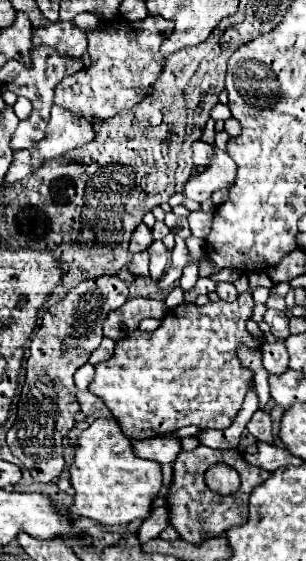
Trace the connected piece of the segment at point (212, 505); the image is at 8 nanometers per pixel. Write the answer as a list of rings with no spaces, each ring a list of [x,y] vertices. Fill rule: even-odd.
[[[198,446],[192,452],[182,452],[176,458],[174,476],[172,476],[172,484],[168,490],[168,506],[172,508],[174,530],[182,536],[182,540],[186,540],[190,544],[200,544],[208,538],[222,536],[228,528],[246,524],[248,522],[248,498],[250,498],[252,490],[258,484],[262,484],[264,480],[268,480],[270,476],[272,476],[272,472],[250,466],[242,458],[242,452],[238,452],[238,450],[214,450],[208,446]],[[220,462],[232,466],[240,476],[240,490],[236,490],[230,496],[220,496],[220,494],[212,492],[204,480],[206,470]]]

